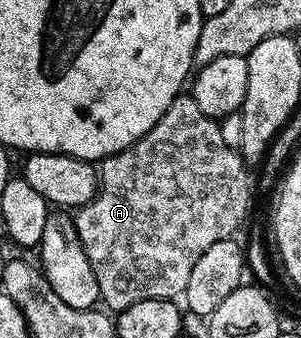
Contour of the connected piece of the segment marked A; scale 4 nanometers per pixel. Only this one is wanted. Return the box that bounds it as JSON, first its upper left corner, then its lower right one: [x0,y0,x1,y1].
[73,94,253,313]

